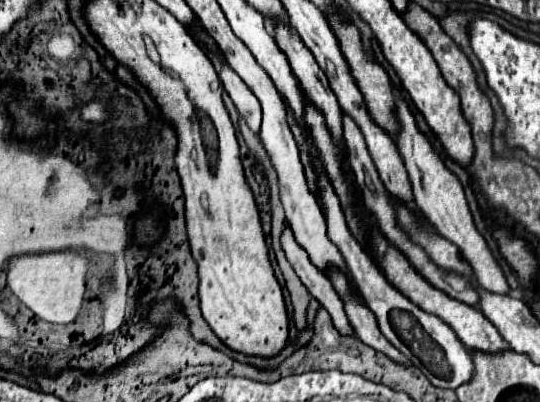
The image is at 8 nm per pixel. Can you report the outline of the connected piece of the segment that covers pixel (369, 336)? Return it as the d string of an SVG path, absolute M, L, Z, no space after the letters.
M330 270L330 280L332 280L332 286L334 290L340 294L342 302L344 302L344 310L348 314L348 320L350 324L354 326L354 332L356 336L370 348L386 354L388 358L392 358L392 362L400 362L402 366L412 366L410 360L406 360L404 354L400 354L384 336L382 332L378 330L378 324L376 324L376 318L372 314L372 310L368 306L364 306L350 290L350 282L346 280L344 274L340 274L338 270Z

